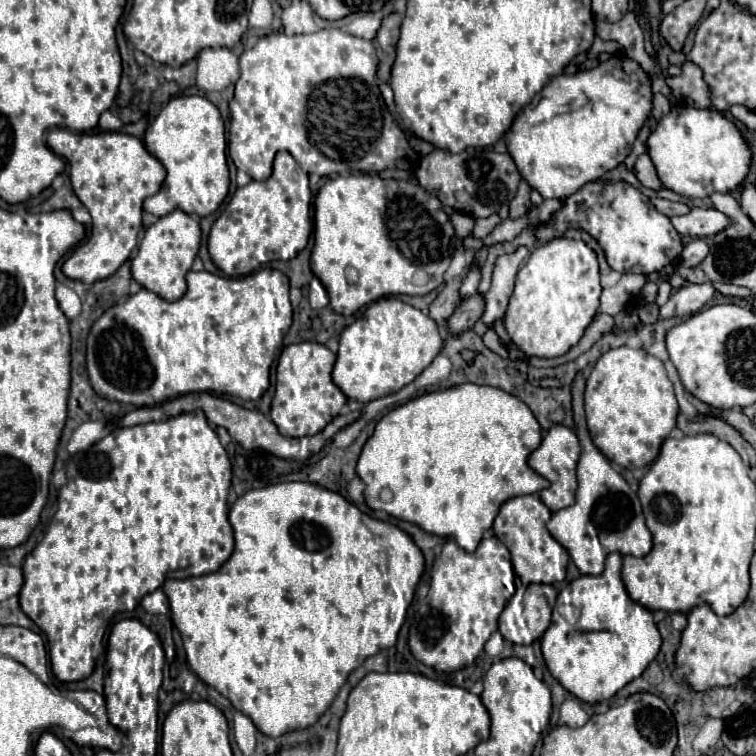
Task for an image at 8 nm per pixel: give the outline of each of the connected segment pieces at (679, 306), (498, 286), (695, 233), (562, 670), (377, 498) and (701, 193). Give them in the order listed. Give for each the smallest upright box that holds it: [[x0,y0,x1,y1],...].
[[660,284,714,318],[474,246,530,336],[670,208,730,238],[542,552,662,704],[356,384,548,552],[648,104,750,198]]

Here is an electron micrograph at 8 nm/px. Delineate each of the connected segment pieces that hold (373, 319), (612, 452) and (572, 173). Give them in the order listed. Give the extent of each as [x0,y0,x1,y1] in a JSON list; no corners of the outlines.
[[332,296,442,402],[584,346,678,468],[504,56,652,200]]

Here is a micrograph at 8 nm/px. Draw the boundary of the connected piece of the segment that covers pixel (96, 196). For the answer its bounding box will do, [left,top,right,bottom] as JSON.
[46,128,166,284]

